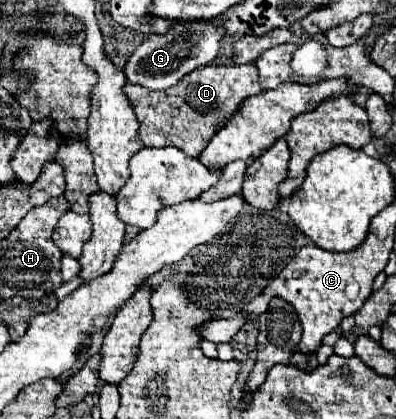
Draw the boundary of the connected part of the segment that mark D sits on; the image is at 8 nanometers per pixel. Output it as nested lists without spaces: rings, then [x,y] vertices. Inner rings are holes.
[[[207,65],[195,69],[175,87],[165,91],[149,91],[147,87],[127,83],[123,93],[127,95],[139,121],[139,137],[149,147],[175,145],[183,149],[189,157],[199,157],[203,147],[211,141],[213,133],[219,131],[231,115],[243,105],[247,97],[259,95],[263,89],[259,85],[257,67],[251,65]]]

